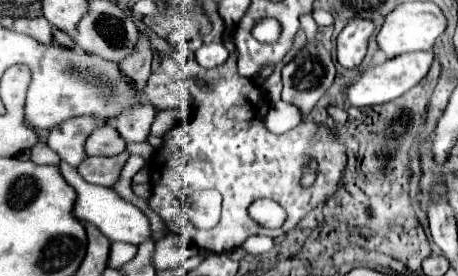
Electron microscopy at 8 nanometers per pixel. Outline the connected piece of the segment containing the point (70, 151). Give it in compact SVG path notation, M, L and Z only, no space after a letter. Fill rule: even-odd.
M90 116L70 118L50 132L48 146L60 156L60 160L64 160L72 168L76 168L86 158L86 154L84 154L86 138L90 136L90 132L94 128L98 128L102 124L104 122L98 122Z

